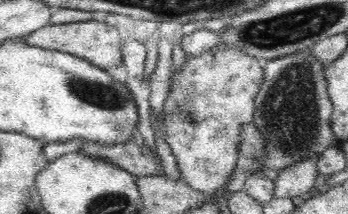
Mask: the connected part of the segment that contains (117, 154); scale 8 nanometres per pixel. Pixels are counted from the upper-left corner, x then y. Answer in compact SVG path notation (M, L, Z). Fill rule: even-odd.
M133 141L115 143L115 145L107 145L106 143L90 145L85 142L79 150L91 157L104 159L135 177L164 175L160 159L155 157L155 150L152 153L151 148L145 145L141 148Z

